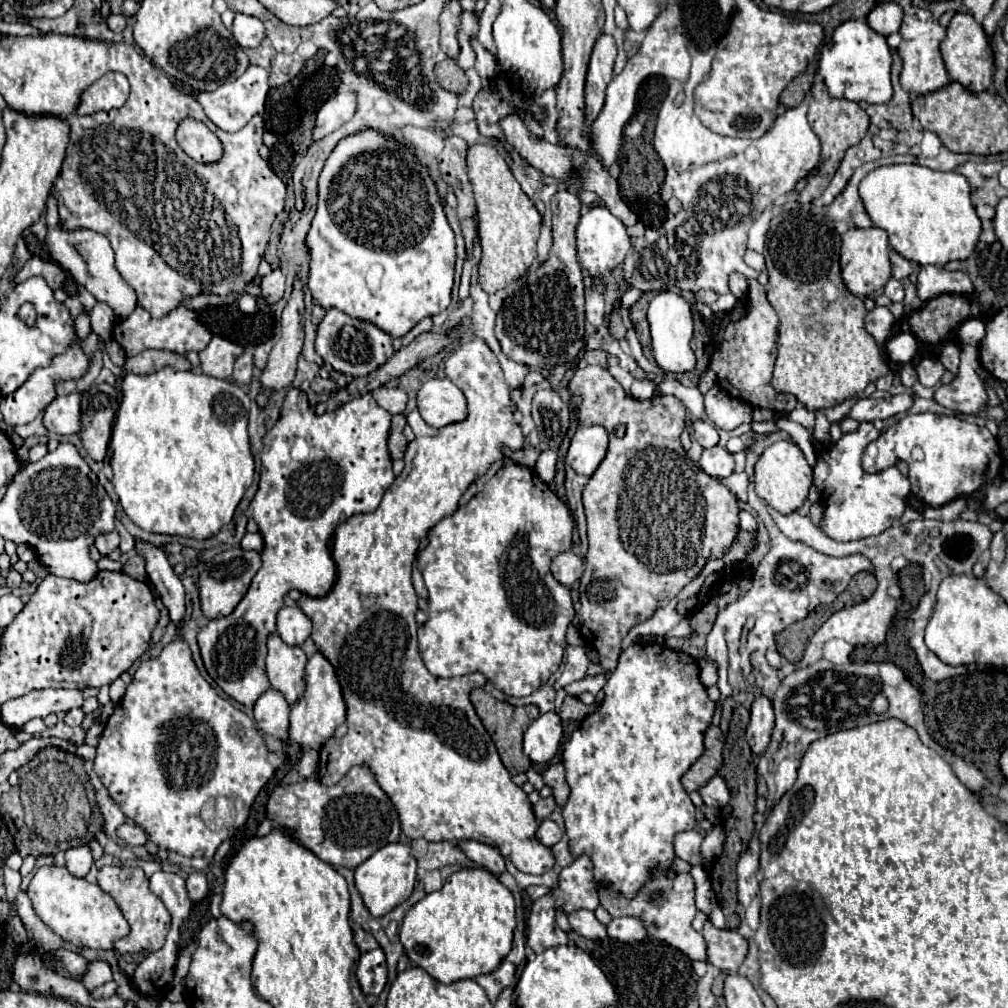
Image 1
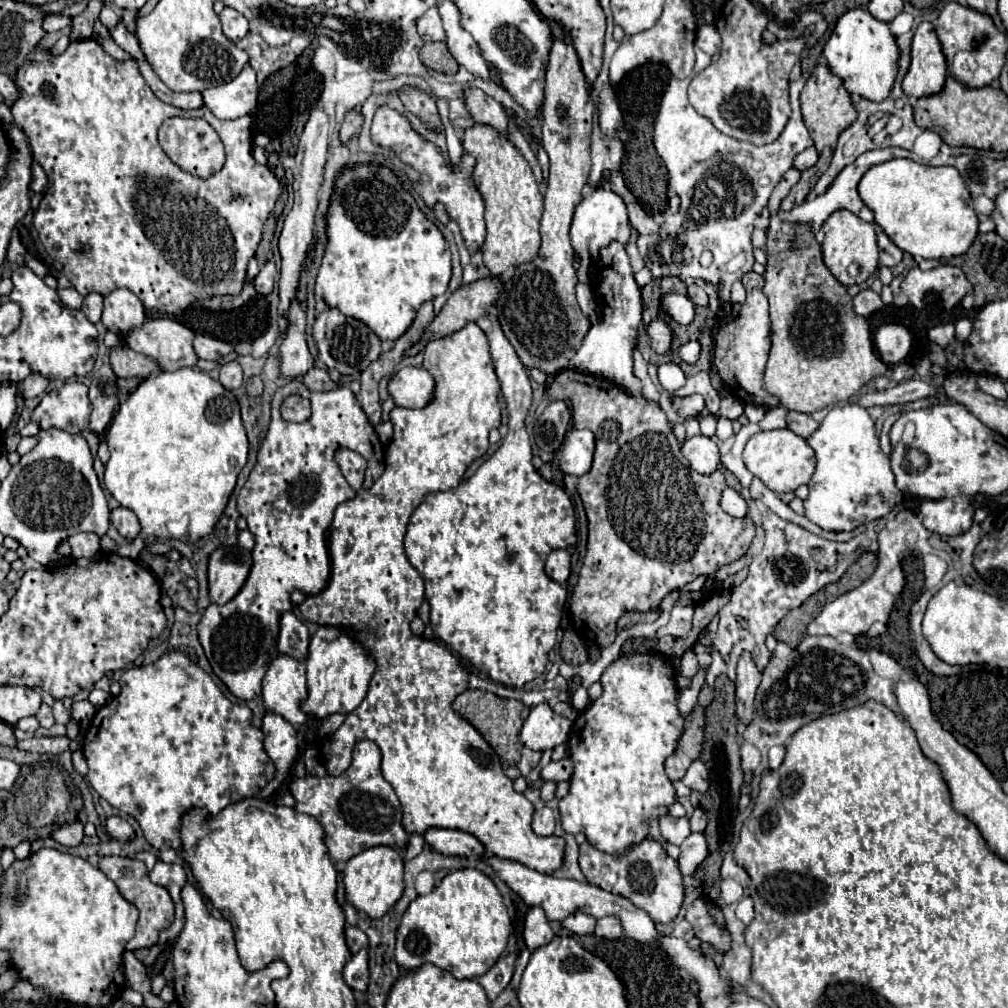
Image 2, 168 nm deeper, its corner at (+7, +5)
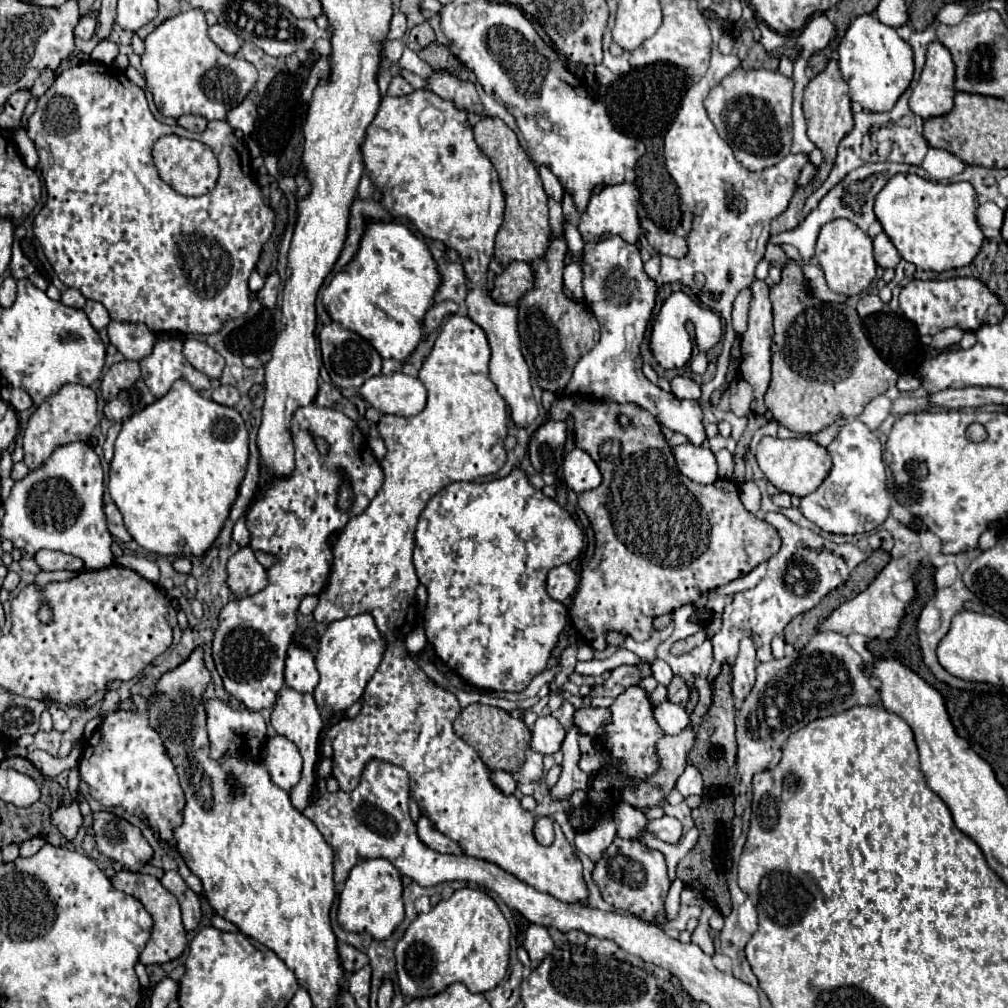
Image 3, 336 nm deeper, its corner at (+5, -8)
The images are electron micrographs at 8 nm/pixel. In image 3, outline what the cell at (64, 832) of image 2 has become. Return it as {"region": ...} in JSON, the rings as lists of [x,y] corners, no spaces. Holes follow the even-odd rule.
{"region":[[[77,803],[61,805],[61,807],[57,807],[57,809],[51,813],[51,823],[53,823],[69,841],[77,835],[79,827],[81,827],[81,821],[83,821],[83,817],[81,817],[81,813],[79,813]]]}

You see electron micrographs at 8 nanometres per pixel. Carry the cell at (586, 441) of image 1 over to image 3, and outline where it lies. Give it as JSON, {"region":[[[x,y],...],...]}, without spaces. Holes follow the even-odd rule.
{"region":[[[573,449],[563,463],[565,483],[579,495],[583,491],[595,489],[601,483],[601,473],[597,463],[583,451]]]}

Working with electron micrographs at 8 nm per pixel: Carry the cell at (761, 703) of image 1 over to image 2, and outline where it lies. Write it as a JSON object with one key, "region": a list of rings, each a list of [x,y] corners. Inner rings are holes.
{"region":[[[743,654],[737,664],[737,718],[743,724],[753,720],[753,696],[761,684],[761,672],[755,668],[749,654]]]}

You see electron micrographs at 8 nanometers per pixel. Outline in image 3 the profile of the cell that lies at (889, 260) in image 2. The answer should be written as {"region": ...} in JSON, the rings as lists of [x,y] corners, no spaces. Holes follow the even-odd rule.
{"region":[[[879,233],[879,235],[873,239],[873,249],[875,249],[875,261],[877,261],[877,265],[881,265],[883,269],[897,267],[897,263],[901,261],[895,245],[891,243],[891,239],[889,239],[885,233]]]}

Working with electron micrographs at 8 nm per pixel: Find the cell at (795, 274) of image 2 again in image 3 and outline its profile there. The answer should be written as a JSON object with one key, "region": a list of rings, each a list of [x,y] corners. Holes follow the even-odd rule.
{"region":[[[791,261],[783,267],[781,283],[771,287],[771,303],[775,317],[775,335],[771,345],[773,379],[765,395],[765,405],[779,425],[795,433],[815,435],[841,417],[849,421],[859,417],[871,399],[883,395],[897,383],[897,371],[891,369],[867,341],[857,311],[847,303],[825,303],[813,297],[807,289],[799,263]]]}

